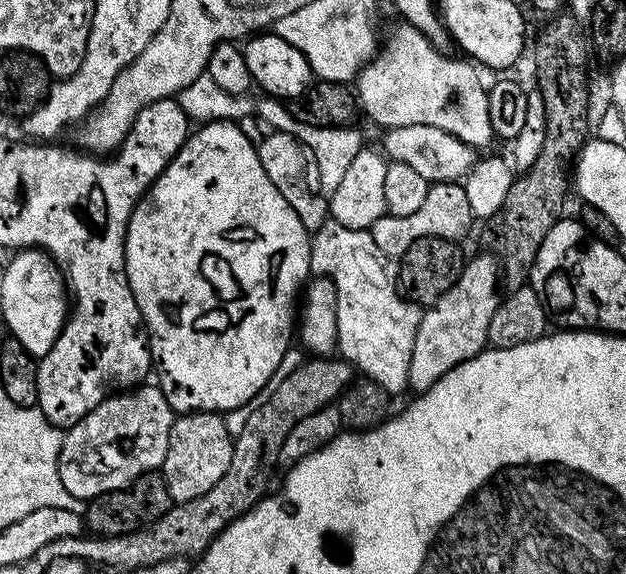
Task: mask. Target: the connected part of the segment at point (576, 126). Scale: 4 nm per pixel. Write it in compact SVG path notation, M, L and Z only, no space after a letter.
M555 16L550 19L551 22L543 31L539 34L539 39L535 42L535 78L539 83L537 83L537 89L541 100L545 100L545 144L543 145L543 151L541 156L537 156L537 160L533 165L531 165L530 170L526 171L522 176L523 178L516 177L512 181L509 192L505 196L503 201L503 207L499 210L499 213L494 214L493 217L486 219L485 225L487 226L483 230L483 242L488 251L494 254L500 267L501 267L501 278L504 283L508 282L508 287L514 288L517 286L524 285L528 281L529 275L531 273L531 266L535 263L535 257L537 252L541 248L541 244L545 240L545 236L554 228L556 222L560 221L561 214L559 214L559 209L563 206L563 201L567 198L567 190L569 194L569 160L574 159L578 155L579 151L583 149L583 143L587 141L589 137L589 131L587 131L587 50L589 54L589 42L585 37L585 30L578 26L571 18L561 18L562 16Z

